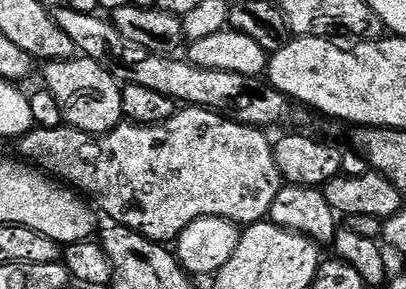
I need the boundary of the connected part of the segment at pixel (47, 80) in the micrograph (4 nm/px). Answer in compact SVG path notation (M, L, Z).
M76 55L67 61L48 61L42 69L42 84L51 92L53 99L57 99L57 107L61 107L63 120L70 128L98 135L113 131L124 120L120 82L108 69L101 67L101 63Z

